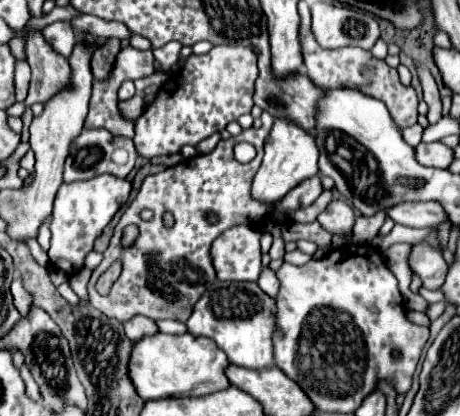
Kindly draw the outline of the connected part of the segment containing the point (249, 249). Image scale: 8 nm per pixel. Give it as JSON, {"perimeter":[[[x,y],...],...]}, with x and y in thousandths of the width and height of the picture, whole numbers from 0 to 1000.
{"perimeter":[[[509,543],[483,558],[457,596],[457,620],[474,673],[557,678],[565,635],[565,558],[543,543]]]}

